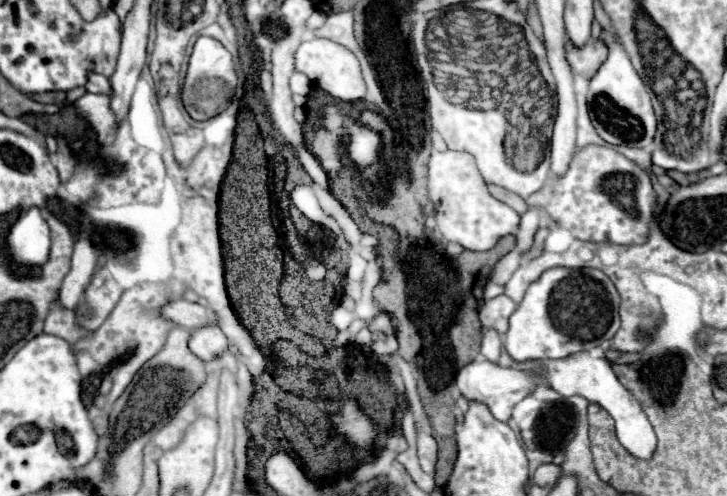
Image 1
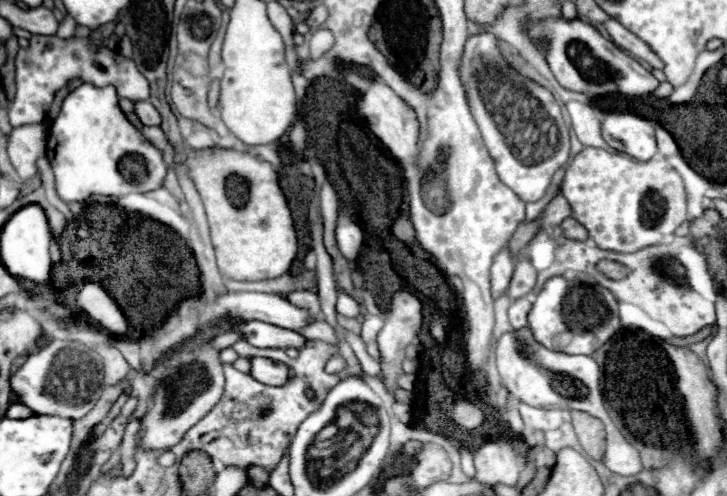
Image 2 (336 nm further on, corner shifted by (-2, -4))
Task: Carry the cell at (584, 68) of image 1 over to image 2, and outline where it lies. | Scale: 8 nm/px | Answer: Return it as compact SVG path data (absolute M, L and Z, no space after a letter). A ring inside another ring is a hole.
M564 16L540 18L530 22L528 34L536 44L544 44L548 66L556 76L556 80L560 82L560 86L564 86L566 90L584 92L592 96L614 94L614 92L622 92L624 96L646 96L658 86L658 80L646 68L642 68L624 50L614 46L614 42L604 38L592 24L582 22L580 18L574 20L566 20ZM580 52L588 52L594 58L594 62L590 62L592 66L584 66Z

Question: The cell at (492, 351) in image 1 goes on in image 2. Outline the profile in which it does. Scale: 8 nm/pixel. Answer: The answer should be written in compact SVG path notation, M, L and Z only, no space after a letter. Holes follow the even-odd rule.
M504 250L500 252L500 256L496 256L492 264L492 298L500 298L502 294L506 294L512 280L512 272L514 272L514 260L508 254L508 250Z

